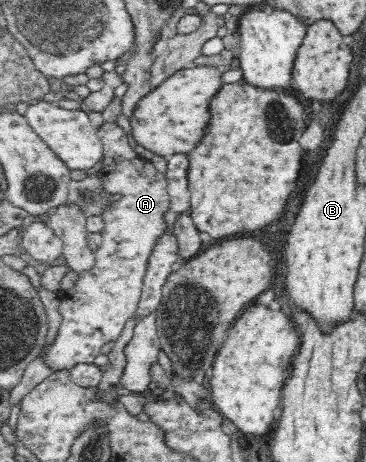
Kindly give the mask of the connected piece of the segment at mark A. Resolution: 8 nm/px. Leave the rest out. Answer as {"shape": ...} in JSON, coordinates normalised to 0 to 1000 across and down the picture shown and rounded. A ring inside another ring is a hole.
{"shape":[[[284,266],[265,284],[281,314],[279,364],[262,374],[281,390],[287,413],[333,422],[317,439],[290,452],[281,472],[281,522],[257,543],[262,569],[246,587],[219,593],[202,626],[169,636],[164,677],[169,706],[148,742],[115,755],[126,788],[145,801],[202,797],[213,788],[257,788],[257,779],[279,764],[279,751],[301,738],[317,738],[333,723],[344,699],[372,680],[391,634],[393,600],[402,593],[404,565],[415,556],[426,526],[448,504],[459,504],[456,457],[467,448],[467,422],[459,416],[454,374],[432,374],[410,348],[393,348],[377,331],[366,331],[350,292],[311,266]]]}

